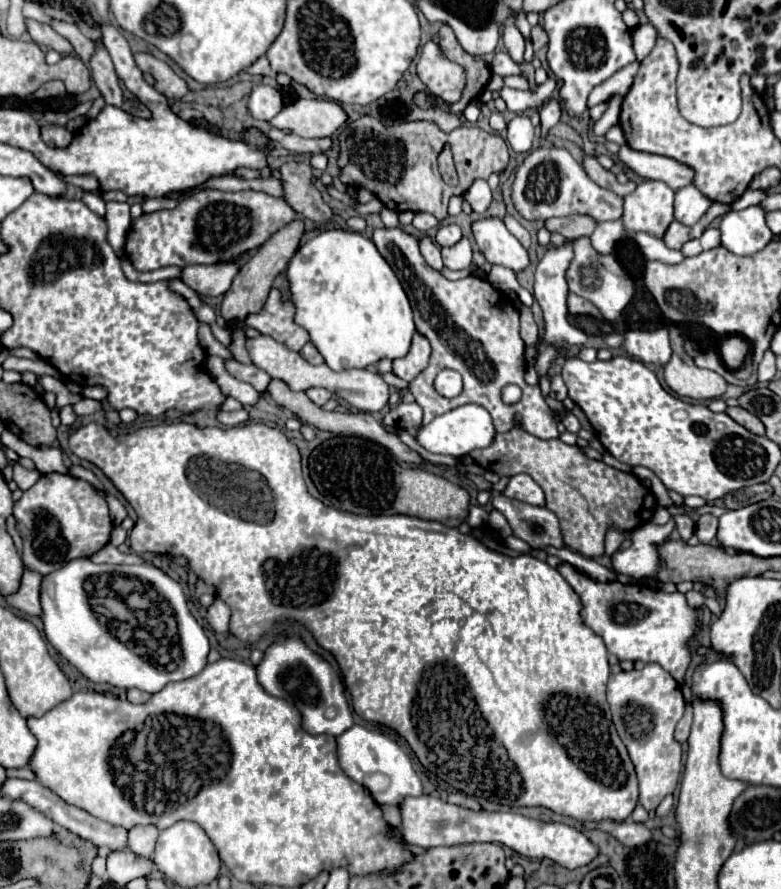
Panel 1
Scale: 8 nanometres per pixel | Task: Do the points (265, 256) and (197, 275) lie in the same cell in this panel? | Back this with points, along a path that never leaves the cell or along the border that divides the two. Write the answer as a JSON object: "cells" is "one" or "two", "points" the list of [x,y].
{"cells":"two","points":[[223,296],[231,289],[233,280],[237,277],[240,268]]}

